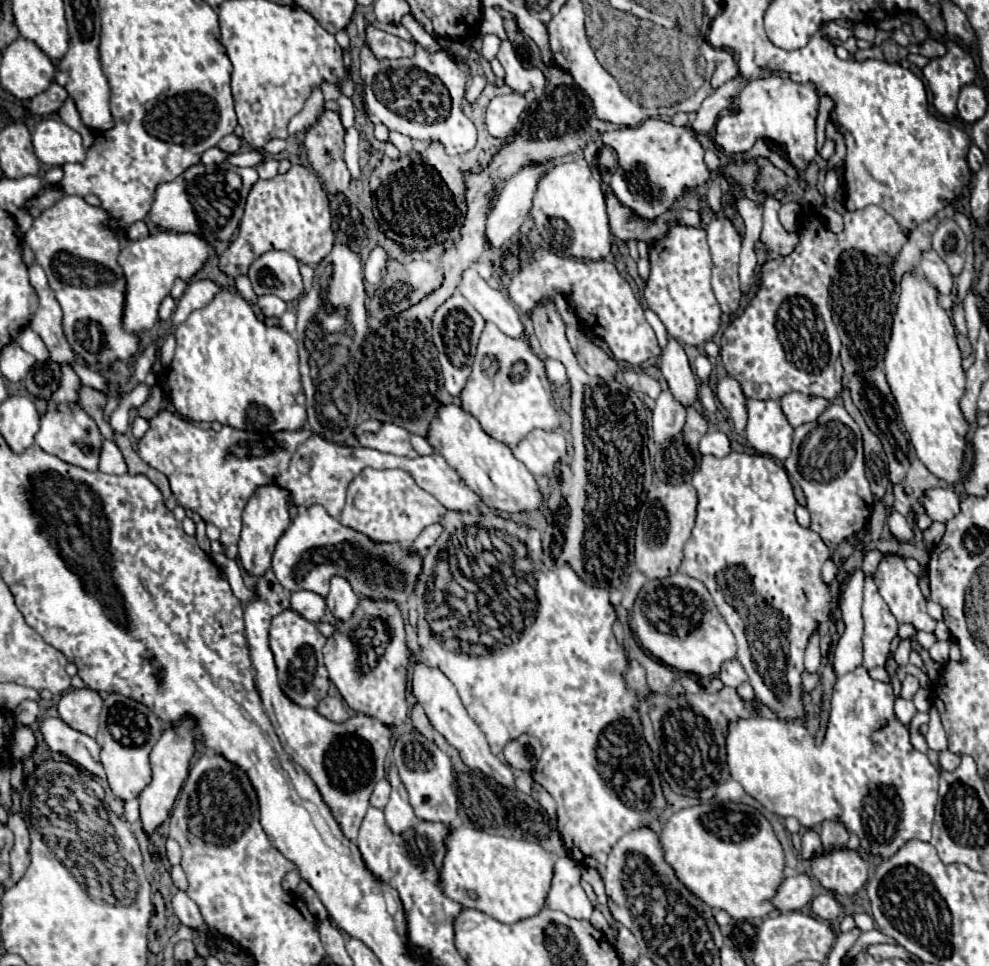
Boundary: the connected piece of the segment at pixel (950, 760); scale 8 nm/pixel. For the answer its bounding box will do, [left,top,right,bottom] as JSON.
[940,751,960,771]

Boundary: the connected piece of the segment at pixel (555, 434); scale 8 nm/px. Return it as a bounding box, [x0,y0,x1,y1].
[512,431,566,475]

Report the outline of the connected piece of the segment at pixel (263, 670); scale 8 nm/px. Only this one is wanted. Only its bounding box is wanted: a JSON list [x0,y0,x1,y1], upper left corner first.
[244,571,394,839]

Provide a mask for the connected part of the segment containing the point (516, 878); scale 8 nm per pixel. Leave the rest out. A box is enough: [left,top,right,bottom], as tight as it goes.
[438,825,554,923]

